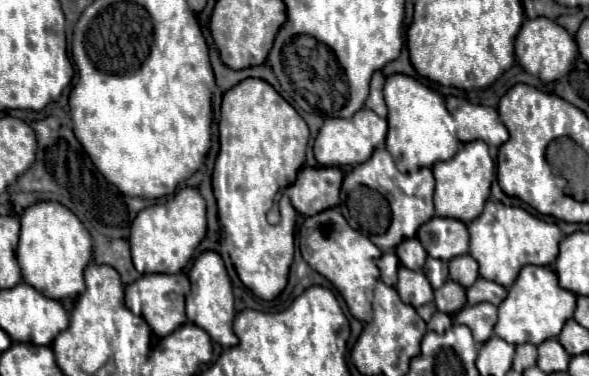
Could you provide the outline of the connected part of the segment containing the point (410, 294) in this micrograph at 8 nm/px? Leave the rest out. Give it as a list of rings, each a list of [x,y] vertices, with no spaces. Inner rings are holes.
[[[402,266],[398,268],[396,290],[400,298],[414,308],[432,302],[432,292],[434,292],[428,278],[422,272],[410,272],[410,268],[402,268]]]

